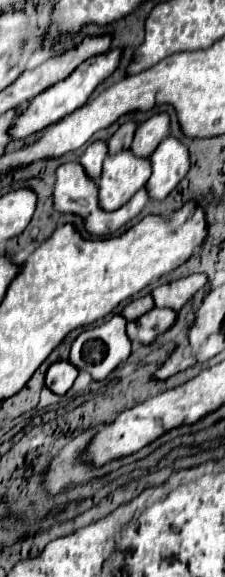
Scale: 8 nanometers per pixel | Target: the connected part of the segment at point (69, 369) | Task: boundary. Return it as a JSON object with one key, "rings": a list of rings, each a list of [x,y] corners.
{"rings":[[[57,361],[47,369],[45,385],[57,395],[65,395],[71,389],[75,377],[77,377],[75,365],[71,365],[69,361]]]}

